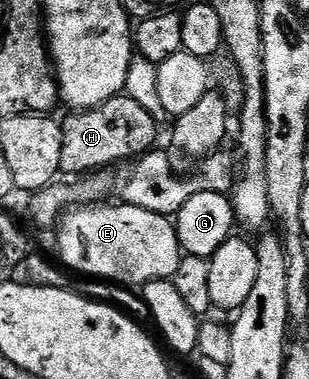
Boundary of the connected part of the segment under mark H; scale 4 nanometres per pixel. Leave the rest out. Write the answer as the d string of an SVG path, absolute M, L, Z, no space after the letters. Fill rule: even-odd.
M125 94L114 96L108 102L95 108L74 110L69 114L71 116L67 120L61 121L62 145L60 146L60 166L65 175L70 175L67 177L78 178L83 174L106 170L111 167L109 164L118 164L121 160L127 159L126 161L133 162L157 145L154 143L158 140L159 121L154 120L152 114L148 114L148 110L144 110L144 106L140 106L140 102L136 102Z

